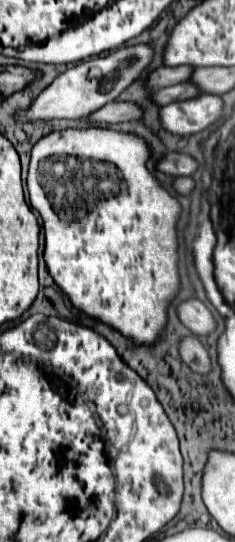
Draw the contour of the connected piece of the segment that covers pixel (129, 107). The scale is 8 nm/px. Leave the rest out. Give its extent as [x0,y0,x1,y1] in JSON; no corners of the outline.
[88,102,144,126]

